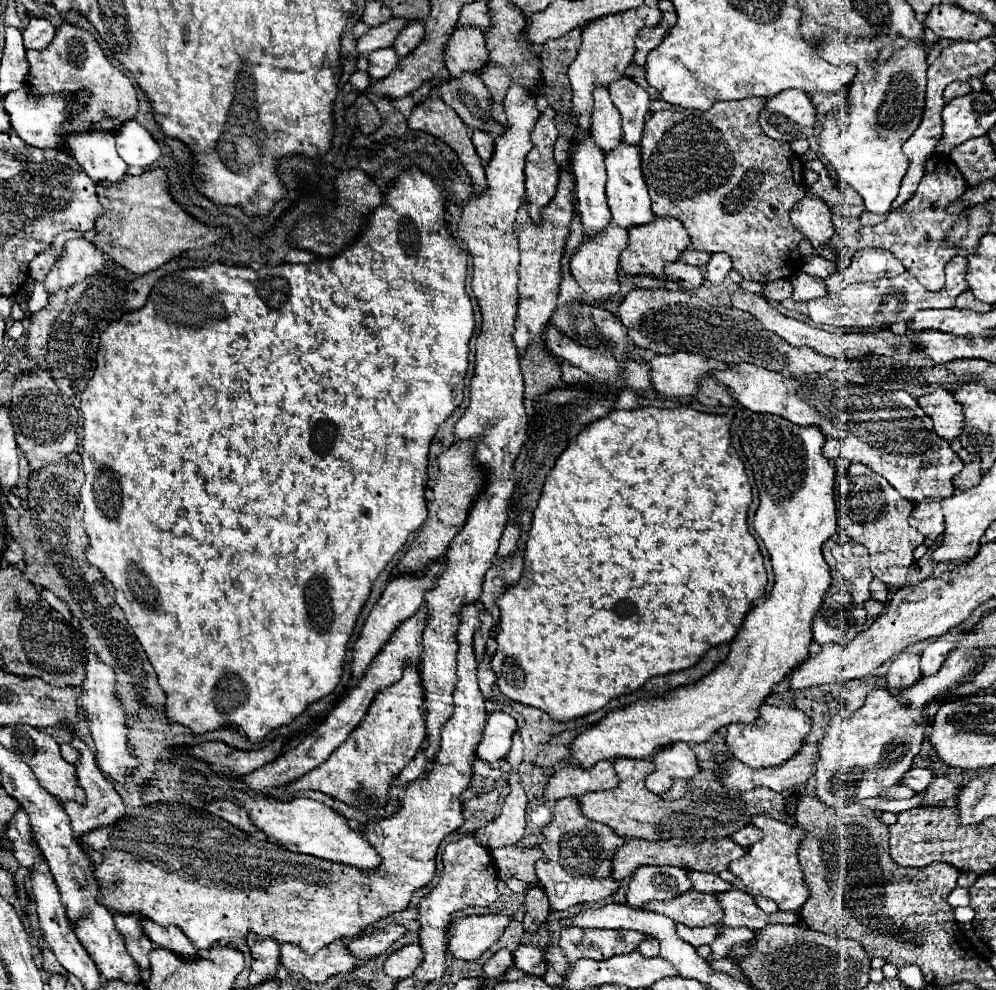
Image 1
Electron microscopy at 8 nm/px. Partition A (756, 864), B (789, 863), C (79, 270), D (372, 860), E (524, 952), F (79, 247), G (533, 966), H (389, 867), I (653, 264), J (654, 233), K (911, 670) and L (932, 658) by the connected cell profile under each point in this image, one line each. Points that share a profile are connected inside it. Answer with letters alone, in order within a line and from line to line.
A B
C F
D
E G
H
I J
K
L

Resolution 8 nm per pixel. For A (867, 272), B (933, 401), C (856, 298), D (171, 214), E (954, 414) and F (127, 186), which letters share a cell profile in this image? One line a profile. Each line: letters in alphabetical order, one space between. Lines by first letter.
A
B E
C
D F

